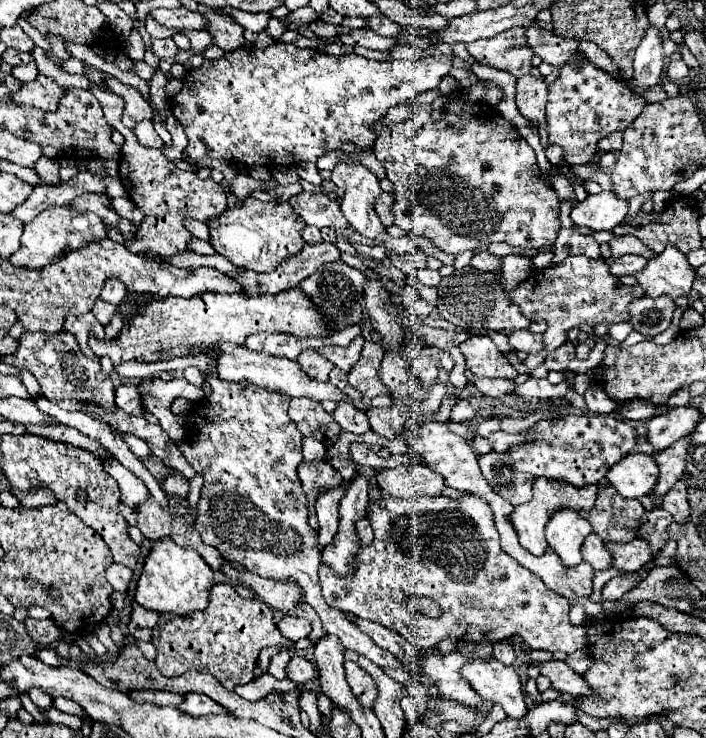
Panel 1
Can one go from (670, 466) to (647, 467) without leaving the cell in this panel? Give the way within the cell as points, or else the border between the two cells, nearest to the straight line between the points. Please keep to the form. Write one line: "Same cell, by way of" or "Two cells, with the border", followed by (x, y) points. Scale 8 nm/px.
Two cells, with the border (653, 495), (655, 488), (657, 487), (660, 474), (660, 468), (654, 456)

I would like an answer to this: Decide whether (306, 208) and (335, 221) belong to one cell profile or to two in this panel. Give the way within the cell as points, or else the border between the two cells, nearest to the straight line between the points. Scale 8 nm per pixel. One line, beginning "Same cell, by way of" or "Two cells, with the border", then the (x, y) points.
Same cell, by way of (319, 216)

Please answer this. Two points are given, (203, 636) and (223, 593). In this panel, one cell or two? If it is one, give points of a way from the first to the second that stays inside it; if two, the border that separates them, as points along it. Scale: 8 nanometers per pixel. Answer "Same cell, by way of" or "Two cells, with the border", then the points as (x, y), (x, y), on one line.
Same cell, by way of (212, 612)

